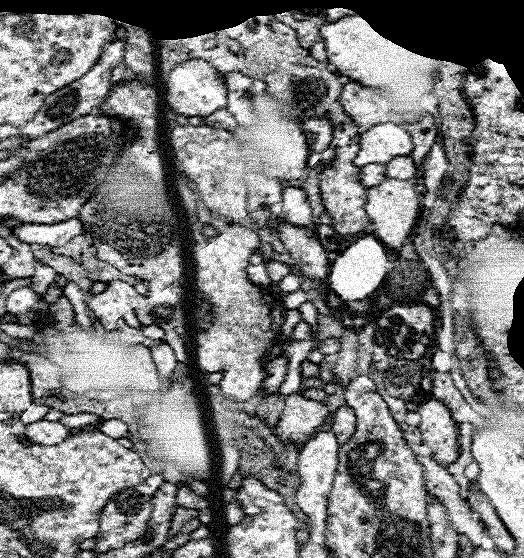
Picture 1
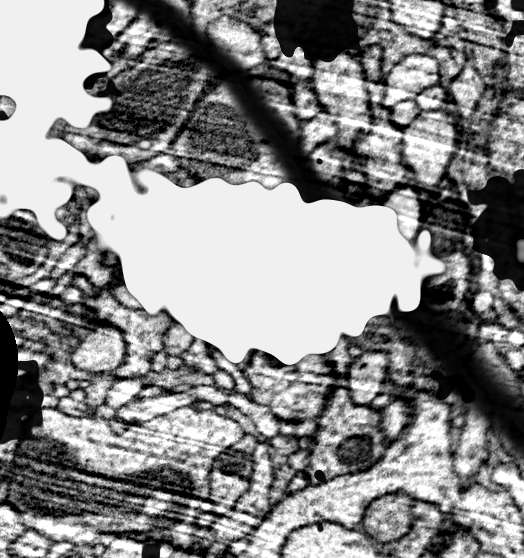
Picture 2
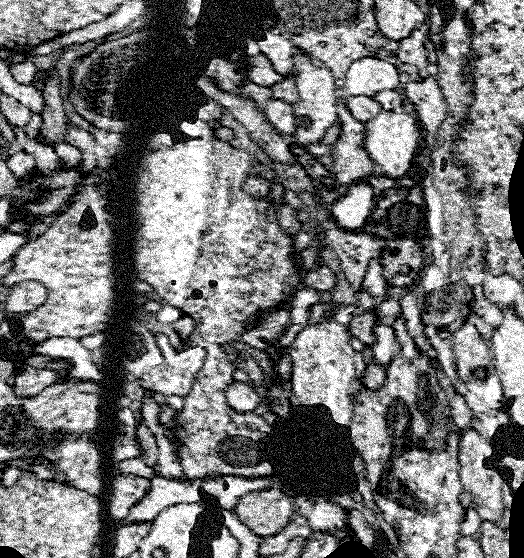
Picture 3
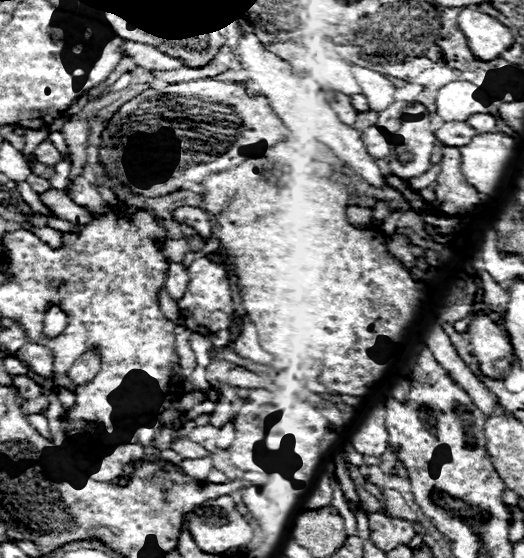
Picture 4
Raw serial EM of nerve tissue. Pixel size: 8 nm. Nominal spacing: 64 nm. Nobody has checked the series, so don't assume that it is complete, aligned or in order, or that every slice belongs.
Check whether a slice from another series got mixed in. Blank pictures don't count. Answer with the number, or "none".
none

